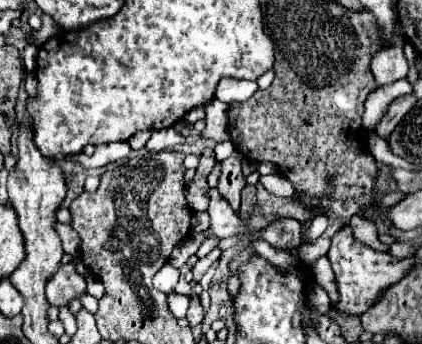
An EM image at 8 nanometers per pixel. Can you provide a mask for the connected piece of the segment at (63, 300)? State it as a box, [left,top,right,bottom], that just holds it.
[47,259,87,307]

